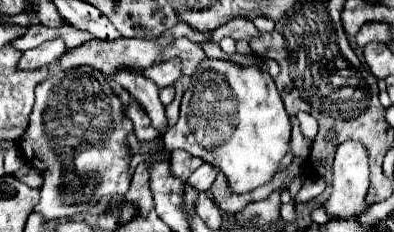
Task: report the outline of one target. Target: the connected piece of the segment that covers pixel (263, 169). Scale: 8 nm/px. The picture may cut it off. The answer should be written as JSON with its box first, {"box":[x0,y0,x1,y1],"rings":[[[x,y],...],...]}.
{"box":[162,59,290,195],"rings":[[[206,59],[184,91],[180,119],[162,135],[166,151],[184,149],[218,167],[232,193],[244,195],[272,181],[290,151],[290,119],[274,85],[260,67],[240,67],[224,59]]]}

